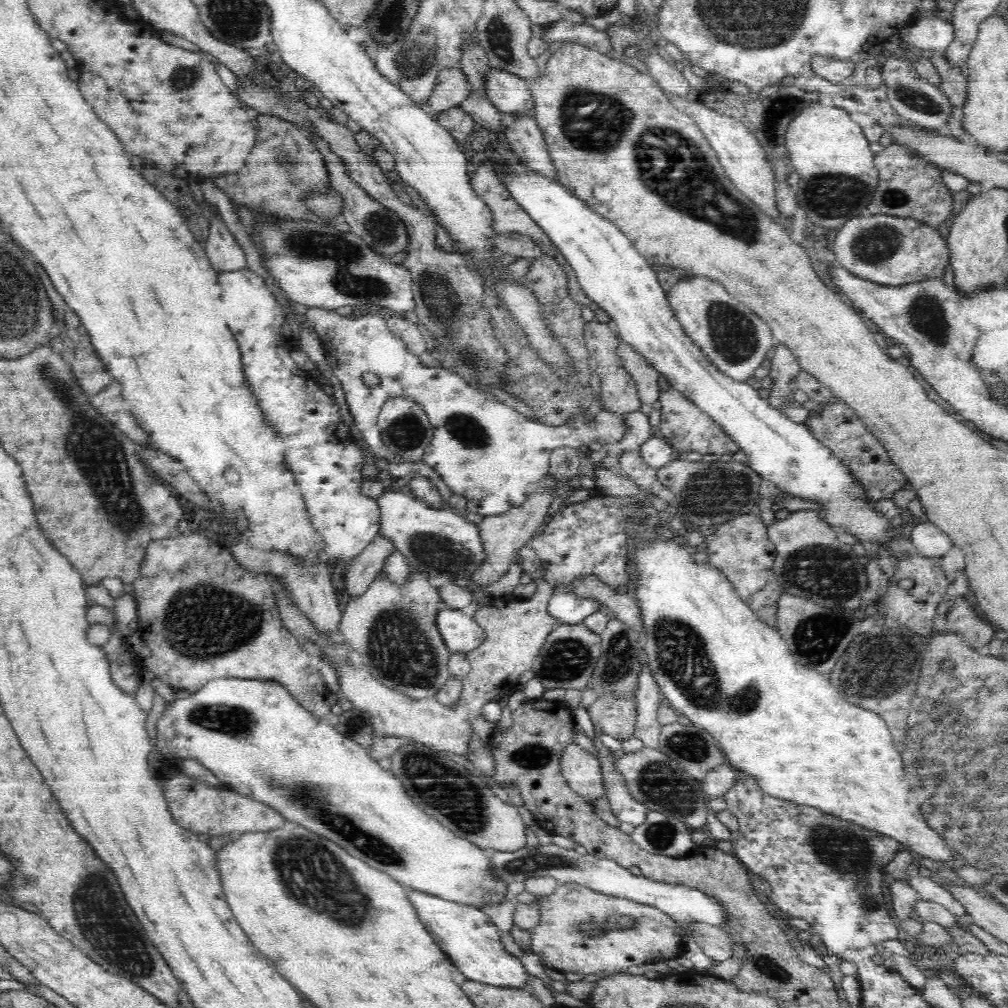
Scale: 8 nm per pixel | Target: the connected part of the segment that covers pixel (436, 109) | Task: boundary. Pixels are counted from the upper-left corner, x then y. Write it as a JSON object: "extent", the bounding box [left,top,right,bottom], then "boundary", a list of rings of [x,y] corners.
{"extent":[418,69,470,119],"boundary":[[[444,69],[439,72],[432,96],[418,105],[436,119],[440,113],[459,105],[470,93],[470,83],[461,69]]]}

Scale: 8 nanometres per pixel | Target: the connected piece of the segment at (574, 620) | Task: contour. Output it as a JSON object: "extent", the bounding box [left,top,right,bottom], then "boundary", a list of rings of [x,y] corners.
{"extent":[547,588,599,624],"boundary":[[[558,588],[549,600],[547,611],[558,624],[578,624],[599,608],[595,598],[574,596],[568,590]]]}

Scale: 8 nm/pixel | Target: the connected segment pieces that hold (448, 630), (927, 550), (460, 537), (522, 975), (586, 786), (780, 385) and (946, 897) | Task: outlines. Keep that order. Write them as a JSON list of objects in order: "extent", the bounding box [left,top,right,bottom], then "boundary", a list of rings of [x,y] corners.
[{"extent":[437,608,487,654],"boundary":[[[442,608],[437,614],[437,629],[451,654],[478,648],[487,634],[482,626],[460,609]]]},{"extent":[910,519,953,558],"boundary":[[[919,519],[912,528],[910,542],[917,554],[928,558],[941,557],[953,546],[952,540],[929,520],[921,522]]]},{"extent":[374,489,486,587],"boundary":[[[388,489],[374,499],[381,516],[379,534],[393,540],[395,550],[402,553],[415,570],[425,572],[436,587],[457,578],[469,579],[486,561],[486,548],[480,539],[479,526],[452,513],[450,506],[436,510],[427,502],[398,489]]]},{"extent":[408,890,530,988],"boundary":[[[410,890],[408,899],[420,914],[420,922],[431,932],[436,944],[444,946],[444,954],[455,963],[456,968],[467,979],[476,980],[492,986],[522,988],[530,980],[528,972],[518,957],[514,957],[500,944],[502,932],[493,920],[478,907],[449,902],[433,894]]]},{"extent":[560,743,606,802],"boundary":[[[569,743],[561,754],[560,764],[561,774],[576,794],[583,795],[590,802],[606,797],[600,760],[580,745]]]},{"extent":[767,343,802,412],"boundary":[[[776,343],[770,359],[769,376],[773,386],[767,400],[776,410],[784,412],[788,405],[799,400],[793,395],[793,380],[802,371],[801,366],[795,354],[783,343]]]},{"extent":[907,875,966,916],"boundary":[[[907,875],[908,882],[912,889],[918,892],[922,901],[929,901],[941,906],[944,906],[951,914],[955,916],[964,916],[966,909],[962,904],[954,899],[954,896],[949,891],[946,891],[942,886],[932,882],[930,877],[920,877],[919,875]]]}]

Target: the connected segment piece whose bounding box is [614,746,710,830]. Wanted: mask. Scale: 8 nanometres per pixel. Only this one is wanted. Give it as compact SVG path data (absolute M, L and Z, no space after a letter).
M645 746L634 753L624 753L617 759L615 770L621 774L632 798L649 811L666 812L692 829L705 829L708 822L708 799L704 798L703 783L690 776L675 760L656 748Z

